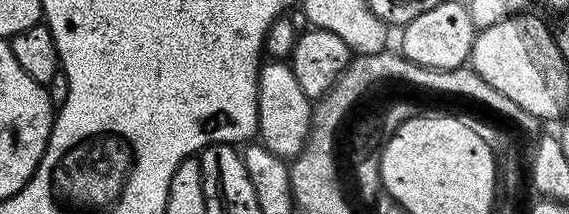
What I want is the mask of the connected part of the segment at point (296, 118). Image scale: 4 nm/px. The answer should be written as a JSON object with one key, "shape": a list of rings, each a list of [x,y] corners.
{"shape":[[[266,60],[258,72],[258,132],[261,145],[267,146],[276,156],[293,160],[306,149],[306,137],[310,135],[312,100],[304,96],[304,88],[296,81],[294,69],[282,60]]]}

